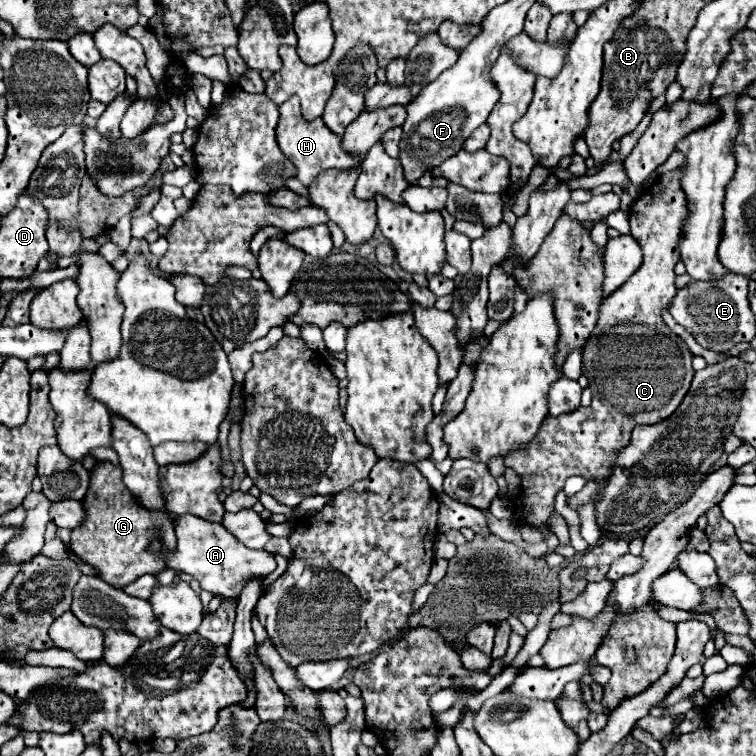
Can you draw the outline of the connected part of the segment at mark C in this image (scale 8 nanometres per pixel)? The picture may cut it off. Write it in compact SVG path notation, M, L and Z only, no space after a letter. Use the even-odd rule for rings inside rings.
M676 169L660 175L646 189L646 193L642 193L630 207L628 219L632 237L638 239L644 253L644 261L640 269L620 289L616 289L610 297L604 299L604 303L600 305L600 319L582 349L582 373L588 377L592 405L578 407L576 411L558 417L548 415L548 419L544 419L544 423L540 425L536 439L532 439L532 443L528 443L524 451L516 451L516 455L508 455L508 459L504 459L504 465L514 469L522 477L522 491L514 503L516 513L520 513L520 519L524 519L528 525L538 527L542 533L550 533L548 519L554 511L554 499L564 489L564 481L568 477L580 475L584 479L604 483L612 473L616 455L630 443L632 429L638 425L652 425L668 419L678 409L690 389L694 377L692 353L688 345L668 329L660 315L662 309L666 309L672 297L676 295L674 263L680 259L680 225L684 225L686 217L686 195L680 187L680 177L682 171Z

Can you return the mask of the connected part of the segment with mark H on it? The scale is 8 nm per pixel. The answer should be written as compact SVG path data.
M290 97L282 107L280 107L280 121L276 127L276 139L280 149L284 151L286 159L296 167L296 177L308 187L312 179L326 169L352 169L360 165L360 159L350 155L348 151L342 149L342 137L332 133L322 119L306 121L300 115L300 103L296 97Z

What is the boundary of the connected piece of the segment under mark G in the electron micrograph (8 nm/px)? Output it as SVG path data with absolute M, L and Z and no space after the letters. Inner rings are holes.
M96 461L82 505L86 507L86 517L80 527L72 529L70 547L82 561L98 569L100 577L106 583L122 589L124 585L136 581L146 573L154 575L164 569L164 555L148 553L146 545L152 541L152 537L148 535L156 535L156 529L160 529L164 543L168 547L176 547L176 535L170 515L164 511L150 511L142 507L136 497L124 487L120 465L114 465L110 461Z

